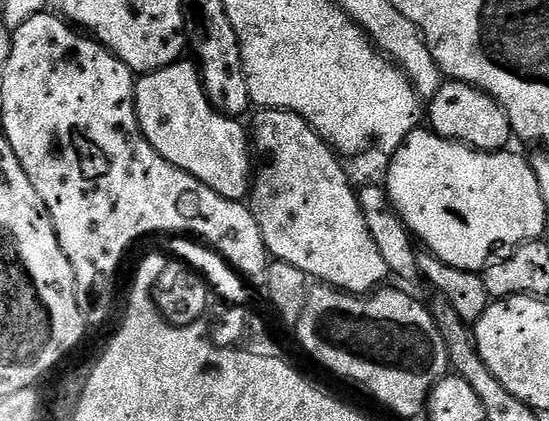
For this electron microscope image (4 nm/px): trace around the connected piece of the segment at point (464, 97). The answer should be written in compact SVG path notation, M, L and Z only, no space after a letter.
M451 79L445 80L439 91L427 102L426 121L431 132L439 137L444 137L447 141L459 141L461 145L481 149L483 153L507 150L508 140L513 140L514 137L506 111L491 95L472 85Z

